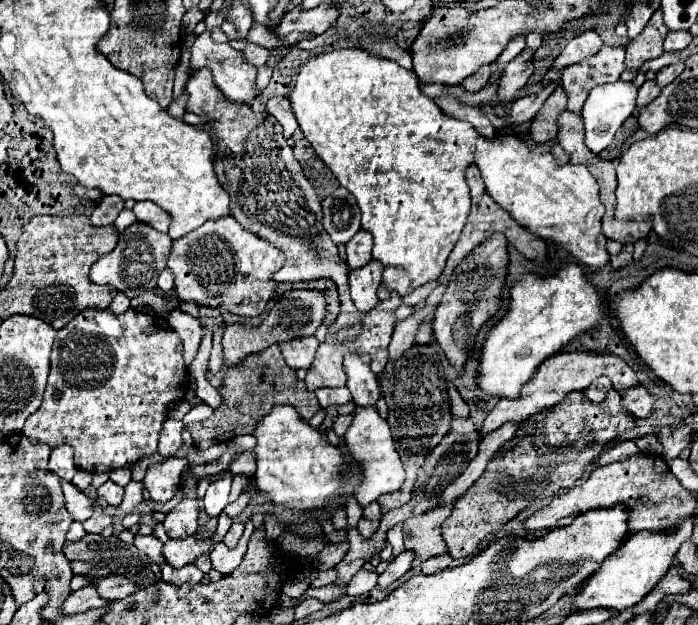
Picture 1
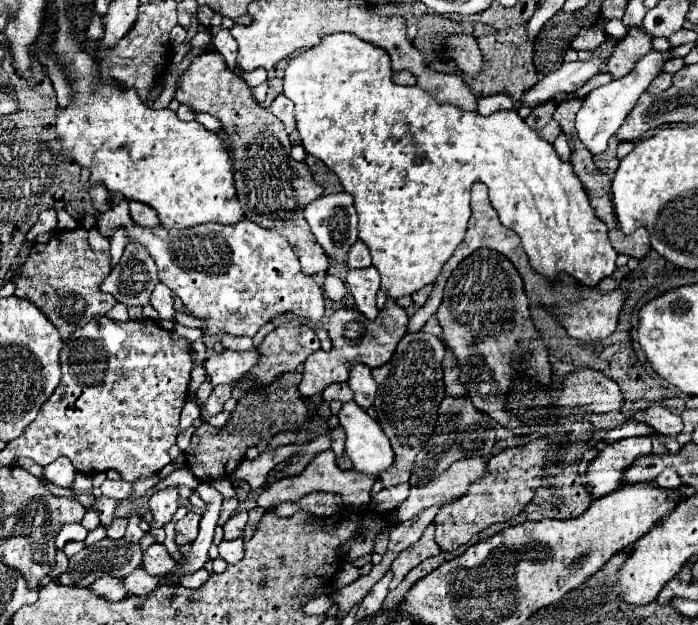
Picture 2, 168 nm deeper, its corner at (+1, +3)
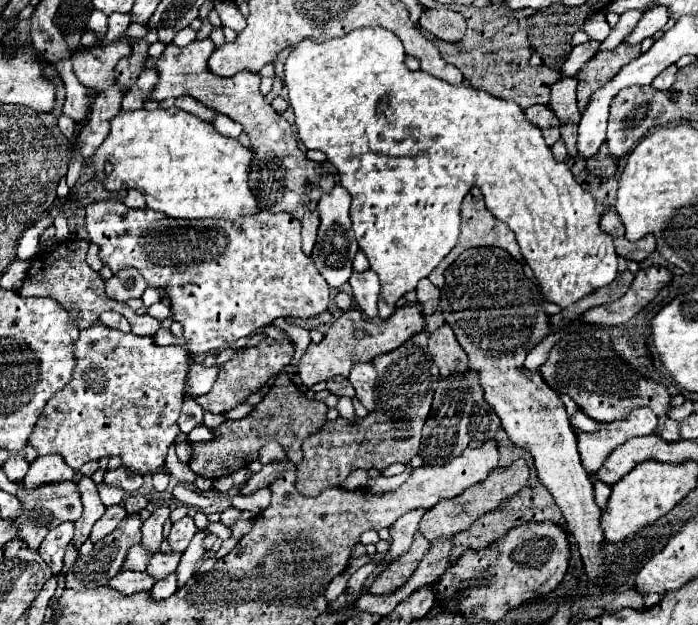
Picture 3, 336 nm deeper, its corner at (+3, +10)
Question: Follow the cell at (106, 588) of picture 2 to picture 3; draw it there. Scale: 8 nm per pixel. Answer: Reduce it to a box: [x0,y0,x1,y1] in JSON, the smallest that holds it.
[108,571,154,595]

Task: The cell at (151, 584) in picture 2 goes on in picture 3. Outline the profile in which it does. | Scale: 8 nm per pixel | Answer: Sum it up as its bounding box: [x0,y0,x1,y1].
[146,553,182,581]

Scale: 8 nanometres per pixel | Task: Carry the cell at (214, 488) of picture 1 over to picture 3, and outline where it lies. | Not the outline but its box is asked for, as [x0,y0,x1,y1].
[150,571,178,599]

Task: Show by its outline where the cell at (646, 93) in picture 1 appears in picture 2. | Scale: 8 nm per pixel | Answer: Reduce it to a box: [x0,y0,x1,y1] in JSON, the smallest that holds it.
[648,72,672,94]

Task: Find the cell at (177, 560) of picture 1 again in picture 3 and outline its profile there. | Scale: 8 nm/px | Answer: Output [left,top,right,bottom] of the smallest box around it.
[122,543,152,571]

